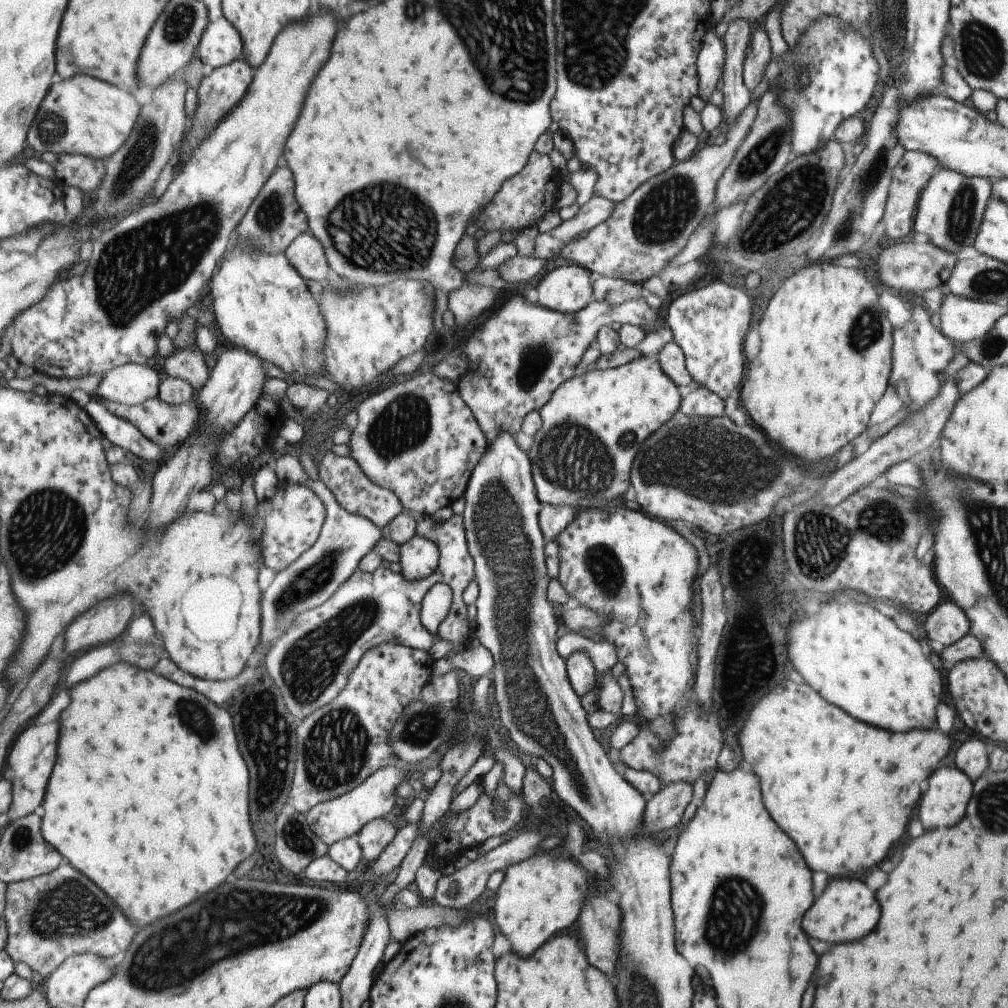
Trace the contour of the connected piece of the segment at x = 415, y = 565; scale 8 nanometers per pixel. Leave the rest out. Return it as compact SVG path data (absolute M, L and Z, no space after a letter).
M416 534L399 546L399 574L406 581L420 581L437 566L438 551L430 540Z

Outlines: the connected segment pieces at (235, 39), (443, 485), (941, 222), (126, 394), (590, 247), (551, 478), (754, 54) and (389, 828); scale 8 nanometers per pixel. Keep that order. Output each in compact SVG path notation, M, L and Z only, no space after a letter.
M220 17L206 22L195 50L195 55L202 64L207 64L214 69L239 58L241 52L239 33L228 20Z
M416 372L407 376L403 382L399 384L393 384L385 390L378 391L371 396L368 396L360 402L356 407L357 424L352 428L347 448L349 448L349 456L357 463L360 471L370 480L374 485L378 485L381 488L389 489L398 499L403 509L410 511L412 514L419 516L433 515L443 507L450 506L451 503L459 500L464 493L467 481L471 476L473 467L478 463L480 456L484 452L485 444L483 433L477 424L477 421L473 418L472 412L467 408L467 405L461 400L461 397L456 391L456 383L441 382L439 378L432 375L431 372L420 373Z
M939 167L919 193L912 218L914 232L929 236L929 243L954 255L973 242L981 217L991 197L992 183L987 177L966 177L957 171Z
M125 363L103 373L95 391L97 397L109 402L133 406L158 396L157 372L146 363Z
M749 99L745 108L728 124L728 135L721 144L703 146L697 154L692 154L682 161L674 161L667 170L639 184L629 196L613 204L612 213L603 222L590 228L586 236L569 241L557 252L558 256L575 262L589 273L598 272L604 277L627 279L633 284L642 284L647 278L657 276L683 250L689 236L709 212L714 201L717 181L729 166L735 151L753 124L758 111L757 103L756 100Z
M641 355L638 359L627 361L625 364L617 365L608 369L595 369L587 371L579 376L573 376L569 380L562 382L551 393L549 400L538 410L541 419L539 430L532 436L533 442L528 453L530 464L530 473L534 482L536 497L539 502L549 503L552 505L570 505L585 504L593 502L593 498L599 498L601 505L615 503L629 486L629 475L632 467L631 460L635 458L641 443L653 434L662 424L665 424L677 411L680 405L679 392L676 384L662 371L660 364L655 356Z
M757 30L753 36L750 36L747 54L741 65L741 82L750 93L763 78L765 66L770 59L769 54L767 34L765 30L764 32Z
M386 818L364 824L355 834L362 857L370 863L389 844L396 831Z

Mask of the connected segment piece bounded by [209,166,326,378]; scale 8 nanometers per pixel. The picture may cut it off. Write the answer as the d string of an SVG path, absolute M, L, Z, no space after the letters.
M276 167L238 222L235 240L220 260L221 264L212 274L209 284L209 300L219 332L231 344L245 349L263 363L269 362L279 368L287 378L322 376L324 372L322 349L326 343L326 328L322 312L316 298L309 293L304 281L290 267L283 253L294 238L307 232L306 216L294 197L292 172L287 167Z

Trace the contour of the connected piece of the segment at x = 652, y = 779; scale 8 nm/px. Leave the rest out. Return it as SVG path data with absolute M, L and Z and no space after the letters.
M598 738L598 742L604 748L609 760L613 762L613 765L617 769L617 772L642 796L648 798L653 796L660 788L661 784L656 776L651 776L651 773L633 770L629 767L623 767L622 762L617 759L619 751L612 750L608 740L605 738Z

